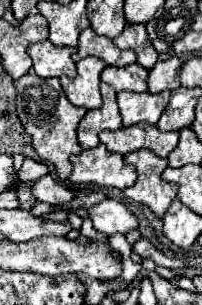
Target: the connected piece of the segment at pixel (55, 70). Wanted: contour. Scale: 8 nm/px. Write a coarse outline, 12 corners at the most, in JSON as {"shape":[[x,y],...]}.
{"shape":[[72,47],[28,49],[38,77],[76,77]]}

